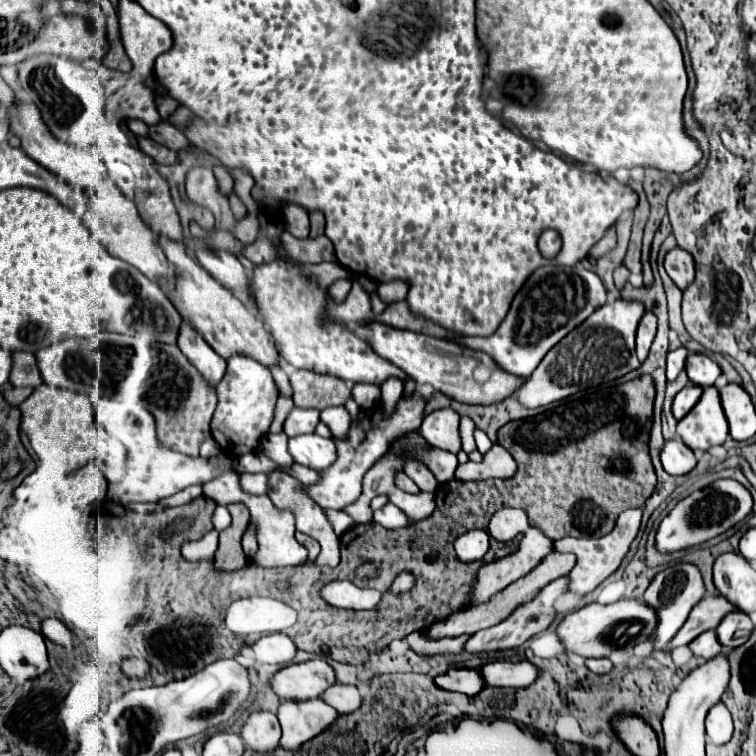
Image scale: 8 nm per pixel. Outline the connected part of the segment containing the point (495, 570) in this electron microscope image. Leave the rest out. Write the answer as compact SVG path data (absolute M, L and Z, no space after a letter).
M529 528L529 530L525 532L525 536L521 538L517 552L513 552L513 554L509 554L509 556L503 556L503 558L497 558L497 560L493 560L493 562L481 564L479 572L475 574L471 592L469 592L469 594L471 594L471 596L469 596L469 606L479 606L479 604L489 602L497 592L505 590L509 584L513 584L515 580L519 580L519 578L523 578L525 574L529 574L529 572L543 560L543 556L547 556L551 550L553 550L553 540L547 538L539 528Z

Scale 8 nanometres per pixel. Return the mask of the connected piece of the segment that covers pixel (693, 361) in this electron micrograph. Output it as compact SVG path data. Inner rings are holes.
M691 354L687 358L685 370L687 370L689 380L701 388L713 386L715 380L721 376L719 366L711 358L707 358L705 354Z

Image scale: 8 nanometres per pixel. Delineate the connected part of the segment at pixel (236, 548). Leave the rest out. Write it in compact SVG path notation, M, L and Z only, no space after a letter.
M243 502L229 504L227 510L233 516L229 528L223 530L219 536L219 550L215 554L215 568L223 572L235 572L243 566L243 550L241 550L241 536L247 528L247 506Z

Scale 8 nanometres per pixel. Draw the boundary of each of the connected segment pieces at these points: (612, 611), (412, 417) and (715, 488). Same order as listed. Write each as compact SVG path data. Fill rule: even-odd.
M619 600L613 604L587 604L563 618L557 628L567 652L583 658L607 658L611 652L623 648L629 642L651 638L657 628L657 612L639 600Z
M415 392L409 400L401 398L397 404L397 410L389 418L383 414L371 416L371 410L359 412L357 422L354 420L351 422L351 430L347 438L335 440L337 452L339 452L337 462L321 470L321 480L315 486L307 486L307 492L311 494L311 498L319 502L321 508L333 508L333 510L343 510L345 506L353 504L361 494L361 478L367 472L367 468L371 468L371 464L375 464L375 460L379 460L389 450L395 438L419 428L423 418L423 404L425 404L425 398Z
M717 480L711 486L697 490L683 498L661 522L659 532L657 532L657 548L661 552L675 552L675 550L685 550L691 546L699 546L729 528L733 528L737 522L741 522L753 508L753 498L749 490L739 484L737 480Z

